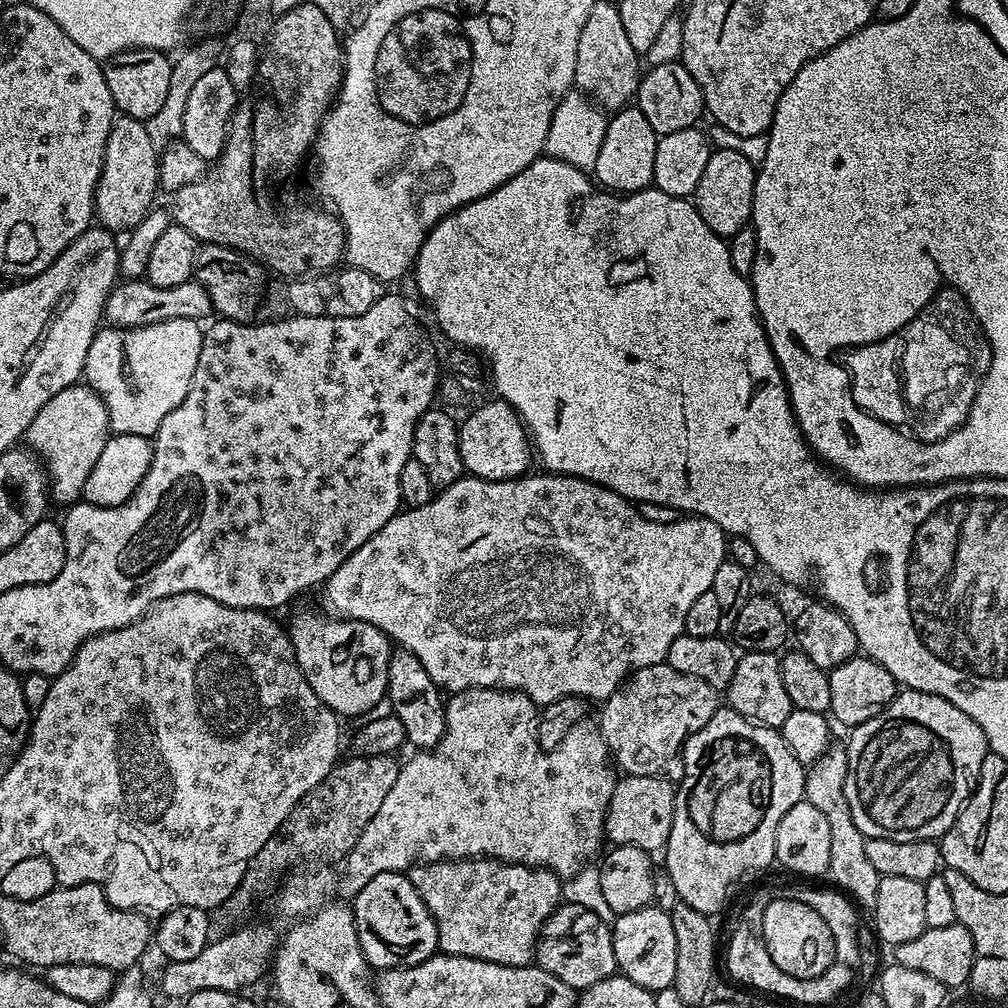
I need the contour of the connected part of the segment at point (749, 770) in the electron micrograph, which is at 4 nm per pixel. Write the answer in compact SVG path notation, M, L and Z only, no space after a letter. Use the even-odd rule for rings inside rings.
M728 734L706 748L706 762L694 786L677 783L675 790L686 794L688 824L700 834L700 840L726 848L744 842L762 826L772 804L772 778L774 766L764 746L742 734Z

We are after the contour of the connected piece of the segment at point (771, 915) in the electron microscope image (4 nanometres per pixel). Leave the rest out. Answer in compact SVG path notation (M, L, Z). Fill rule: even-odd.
M772 900L762 914L762 930L774 966L794 978L818 978L836 959L829 927L821 915L804 902Z

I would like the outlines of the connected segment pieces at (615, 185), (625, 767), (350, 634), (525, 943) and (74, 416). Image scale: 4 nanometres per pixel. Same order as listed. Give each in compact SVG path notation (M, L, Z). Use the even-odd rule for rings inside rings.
M625 106L609 119L606 126L606 138L602 138L602 150L598 150L598 162L594 176L601 180L605 189L616 194L642 192L653 187L654 150L658 137L646 122L646 114L635 106Z
M665 662L632 673L603 701L598 719L615 767L629 776L662 776L673 782L684 774L684 744L716 713L717 689L690 678Z
M304 612L290 627L292 649L296 655L296 665L302 670L306 682L310 682L310 690L318 694L324 705L335 712L337 717L360 716L368 712L379 700L385 699L388 691L388 667L394 651L388 635L366 622L342 620L331 615L319 616L316 612Z
M487 858L439 860L433 864L415 865L406 875L434 918L438 948L445 956L478 958L514 968L533 963L543 926L562 903L561 877L548 868L529 868L526 864L505 864L503 860Z
M77 382L59 394L54 394L54 398L50 398L50 402L46 402L46 406L42 406L38 414L34 414L34 422L30 422L23 439L28 440L27 447L40 457L50 477L50 496L55 503L57 500L63 506L71 506L83 497L86 478L90 478L90 470L94 470L94 462L98 462L98 457L102 455L109 435L108 407L96 391L84 382Z

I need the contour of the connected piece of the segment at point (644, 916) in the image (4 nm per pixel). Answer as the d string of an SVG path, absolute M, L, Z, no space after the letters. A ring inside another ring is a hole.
M657 906L621 912L611 925L616 967L630 982L653 994L671 988L674 966L678 963L678 942L674 939L674 922L667 911Z

